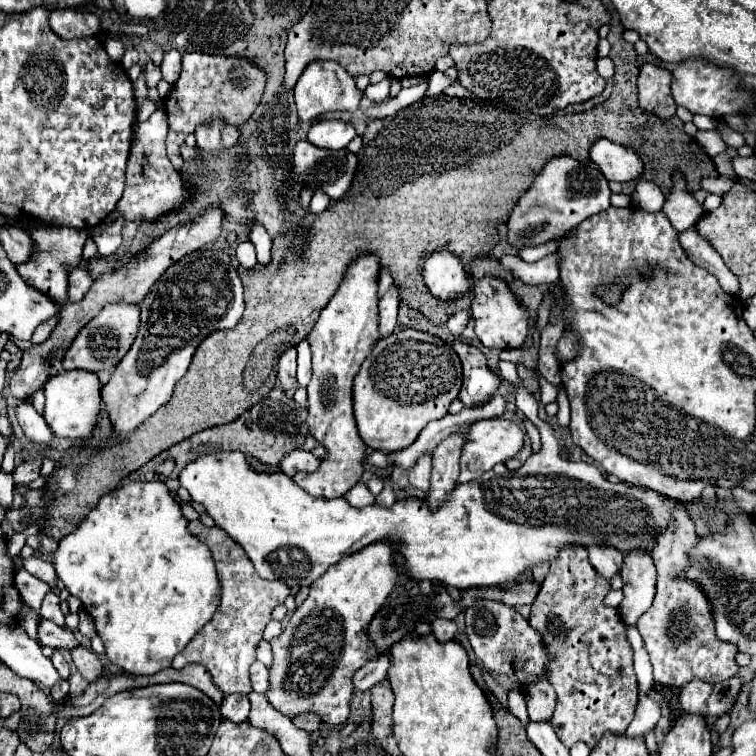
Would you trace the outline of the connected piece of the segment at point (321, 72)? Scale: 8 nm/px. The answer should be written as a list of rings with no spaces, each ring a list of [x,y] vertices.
[[[315,61],[307,65],[303,75],[299,77],[295,89],[295,103],[297,103],[297,113],[301,121],[313,121],[325,113],[335,113],[335,111],[357,111],[363,91],[357,89],[355,79],[339,65],[333,61]]]

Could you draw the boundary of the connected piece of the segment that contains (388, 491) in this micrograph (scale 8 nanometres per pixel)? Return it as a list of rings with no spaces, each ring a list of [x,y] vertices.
[[[391,475],[383,477],[384,488],[381,493],[376,497],[375,504],[384,507],[392,506],[396,501],[396,495],[390,485]]]

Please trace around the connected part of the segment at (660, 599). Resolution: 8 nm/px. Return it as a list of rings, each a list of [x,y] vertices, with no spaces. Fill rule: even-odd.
[[[683,505],[675,511],[675,517],[677,523],[671,523],[671,527],[659,535],[651,551],[657,567],[657,593],[653,605],[639,617],[635,627],[639,629],[645,641],[645,649],[651,657],[655,683],[669,683],[677,689],[693,679],[721,683],[737,675],[739,665],[735,655],[739,647],[715,637],[715,623],[707,593],[703,593],[699,583],[681,579],[683,571],[689,569],[689,551],[699,543],[699,537]]]

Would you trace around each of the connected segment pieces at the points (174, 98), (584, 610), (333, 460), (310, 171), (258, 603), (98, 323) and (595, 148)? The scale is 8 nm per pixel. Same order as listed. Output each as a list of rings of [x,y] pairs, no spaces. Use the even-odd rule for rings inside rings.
[[[185,53],[183,55],[183,71],[179,81],[171,87],[167,99],[163,99],[163,107],[167,113],[169,133],[167,133],[167,155],[169,161],[181,171],[185,161],[181,159],[181,145],[187,135],[195,133],[199,125],[207,121],[227,121],[227,125],[241,127],[251,113],[257,109],[263,89],[265,89],[265,73],[255,65],[255,61],[247,57],[223,57],[223,55],[205,55],[205,53]]]
[[[565,547],[551,565],[527,619],[541,633],[551,657],[555,657],[551,673],[547,673],[557,693],[551,725],[565,747],[583,741],[593,749],[605,733],[625,735],[639,701],[633,651],[625,637],[625,625],[613,607],[603,605],[609,591],[611,585],[591,567],[587,549]]]
[[[375,255],[357,257],[349,265],[339,291],[335,293],[335,297],[331,297],[327,307],[321,311],[315,327],[307,337],[313,353],[313,377],[307,387],[309,393],[307,425],[311,435],[321,445],[327,447],[329,457],[323,459],[317,473],[297,473],[293,481],[313,497],[323,497],[323,499],[341,497],[363,475],[361,463],[365,461],[363,457],[369,453],[369,449],[367,445],[363,445],[363,441],[359,441],[357,425],[353,419],[351,385],[361,363],[371,353],[373,345],[379,341],[377,269],[379,269],[379,259],[375,259]]]
[[[299,141],[293,149],[293,173],[295,177],[309,189],[317,191],[323,189],[331,199],[339,201],[347,195],[347,189],[351,189],[355,175],[357,175],[357,155],[347,149],[319,149],[311,145],[309,141]]]
[[[189,521],[189,533],[195,535],[199,541],[207,543],[209,549],[215,555],[217,563],[217,577],[221,585],[221,601],[219,607],[213,615],[213,619],[203,625],[203,629],[187,643],[187,647],[173,659],[173,669],[183,669],[189,663],[201,663],[209,669],[215,685],[225,695],[231,693],[243,693],[249,695],[251,689],[251,679],[249,679],[249,667],[255,663],[255,649],[257,643],[263,637],[263,629],[271,619],[271,611],[281,605],[291,589],[285,583],[273,583],[267,579],[261,579],[247,553],[227,537],[227,533],[219,527],[205,527],[201,521]],[[229,539],[229,557],[223,559],[219,557],[219,551],[223,549],[225,541]]]
[[[107,305],[95,319],[91,319],[71,343],[63,367],[85,371],[111,371],[127,355],[139,329],[139,305]]]
[[[599,139],[591,145],[591,161],[607,177],[607,181],[631,181],[643,171],[643,163],[635,151],[615,145],[607,139]]]

